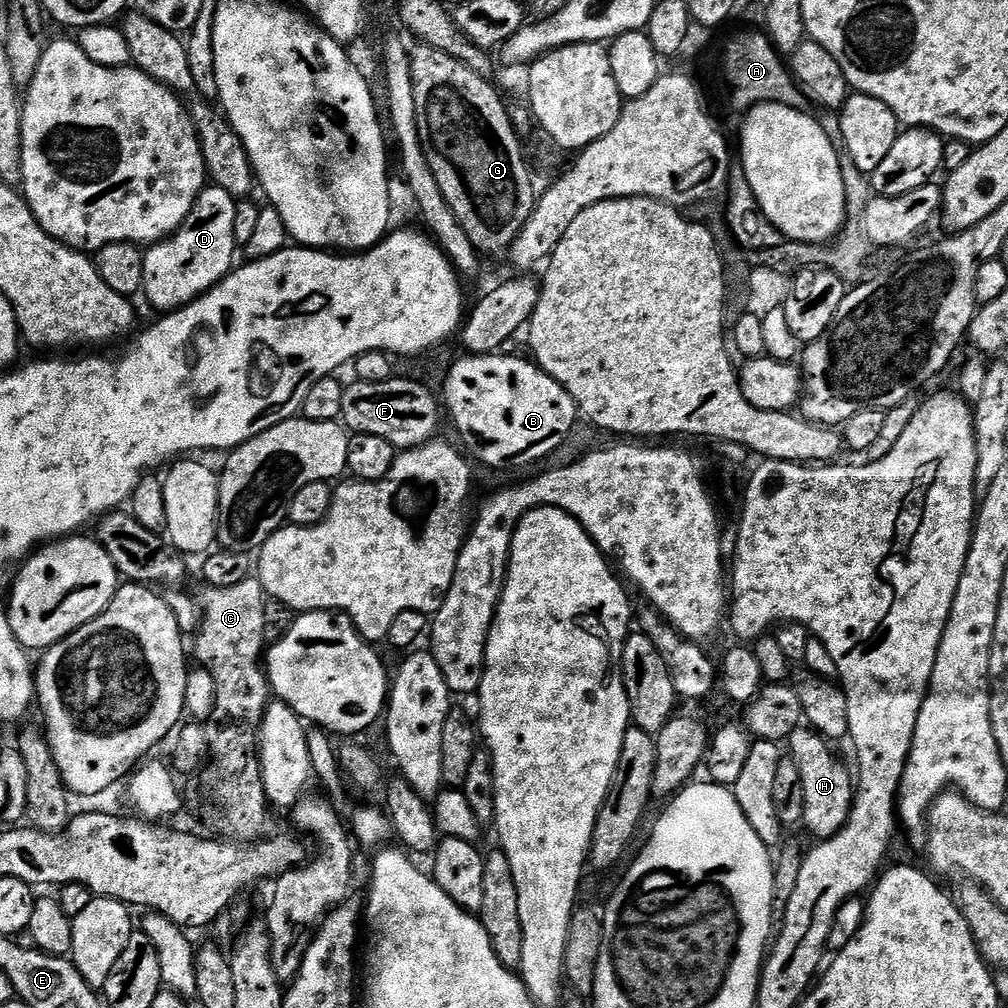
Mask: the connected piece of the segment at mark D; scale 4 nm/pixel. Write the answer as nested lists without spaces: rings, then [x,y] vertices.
[[[215,186],[204,187],[178,231],[144,252],[142,296],[148,299],[150,307],[157,308],[157,313],[167,313],[190,300],[205,296],[232,271],[232,259],[238,251],[234,238],[234,210],[237,203],[237,197],[226,194],[226,190]]]

